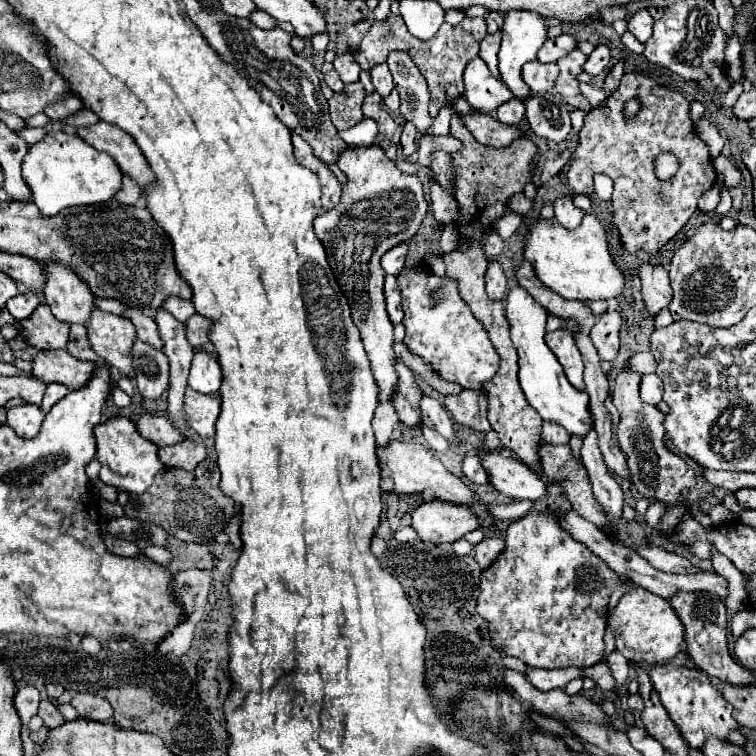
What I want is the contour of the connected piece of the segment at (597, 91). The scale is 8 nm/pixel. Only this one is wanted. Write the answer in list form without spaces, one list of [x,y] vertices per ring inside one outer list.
[[[581,82],[579,88],[582,94],[590,100],[591,108],[598,107],[598,104],[606,98],[603,88],[596,85]]]

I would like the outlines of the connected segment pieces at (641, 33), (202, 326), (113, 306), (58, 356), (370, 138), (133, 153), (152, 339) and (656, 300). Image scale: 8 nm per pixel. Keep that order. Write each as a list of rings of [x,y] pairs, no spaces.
[[[640,10],[640,12],[636,12],[636,14],[628,20],[628,30],[630,30],[640,42],[646,42],[646,40],[652,36],[652,24],[654,24],[654,18],[648,14],[648,10]]]
[[[194,314],[186,322],[186,338],[190,340],[192,348],[198,348],[208,342],[208,328],[210,328],[210,320],[202,318],[200,314]]]
[[[94,298],[94,304],[96,304],[96,308],[104,310],[104,312],[112,312],[112,314],[122,314],[126,310],[126,306],[122,306],[120,302],[106,300],[106,298]]]
[[[46,350],[34,356],[32,376],[44,380],[46,384],[58,382],[66,384],[72,390],[78,390],[90,380],[96,366],[98,366],[96,362],[78,360],[70,356],[66,350]]]
[[[366,116],[354,128],[340,132],[340,136],[344,138],[344,142],[348,146],[370,146],[370,144],[374,144],[376,134],[378,134],[376,122],[372,118],[366,118]]]
[[[98,120],[98,124],[90,128],[78,128],[78,136],[96,150],[110,154],[120,170],[132,176],[140,188],[146,188],[154,180],[154,174],[150,172],[142,150],[134,144],[130,134],[122,132],[122,128]]]
[[[128,308],[128,310],[124,312],[124,316],[134,324],[136,334],[138,334],[144,342],[148,342],[150,346],[162,350],[162,340],[160,340],[160,336],[158,336],[158,328],[156,328],[154,318],[144,316],[140,310],[132,310],[132,308]]]
[[[642,262],[638,276],[642,280],[642,296],[648,310],[652,314],[658,314],[662,308],[670,304],[670,296],[672,296],[668,270],[660,264]]]

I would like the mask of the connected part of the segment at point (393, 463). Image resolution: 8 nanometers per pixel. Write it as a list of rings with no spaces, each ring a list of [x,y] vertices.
[[[390,442],[386,448],[376,450],[378,460],[380,460],[380,474],[382,478],[392,476],[394,478],[394,492],[398,494],[416,494],[424,490],[432,490],[438,500],[452,502],[452,504],[466,504],[470,506],[482,520],[482,524],[490,526],[494,518],[486,512],[486,504],[454,474],[450,474],[442,462],[422,444],[406,444],[406,442]]]

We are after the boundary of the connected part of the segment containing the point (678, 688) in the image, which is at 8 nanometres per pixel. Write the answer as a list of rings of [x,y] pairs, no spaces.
[[[656,664],[650,670],[650,680],[654,684],[654,690],[660,694],[662,706],[668,710],[668,716],[672,718],[672,722],[676,724],[676,728],[680,730],[680,734],[692,750],[702,752],[702,744],[710,736],[726,742],[732,730],[740,730],[740,724],[732,718],[732,706],[724,700],[710,676],[706,676],[702,670],[672,664]]]

